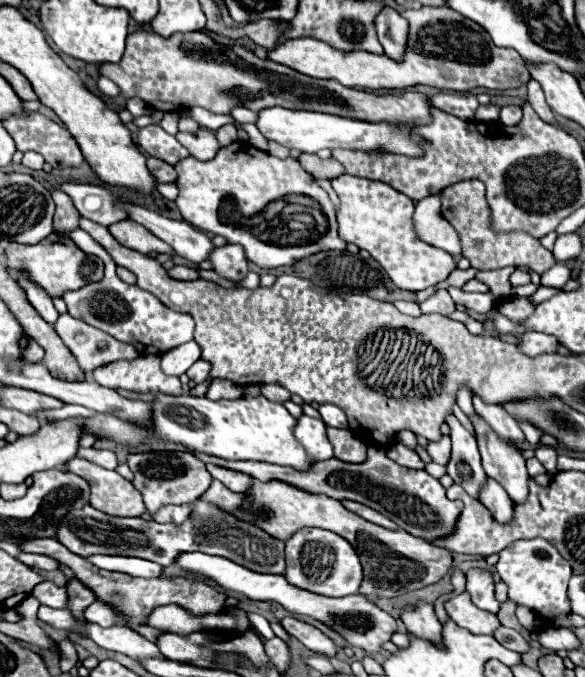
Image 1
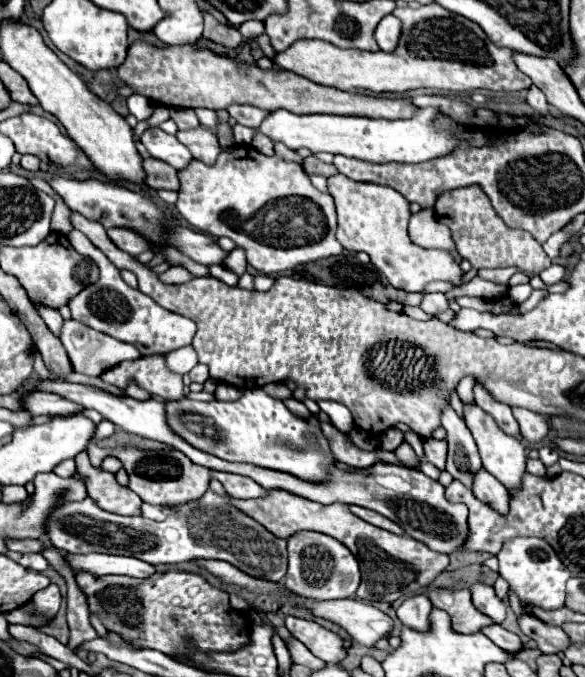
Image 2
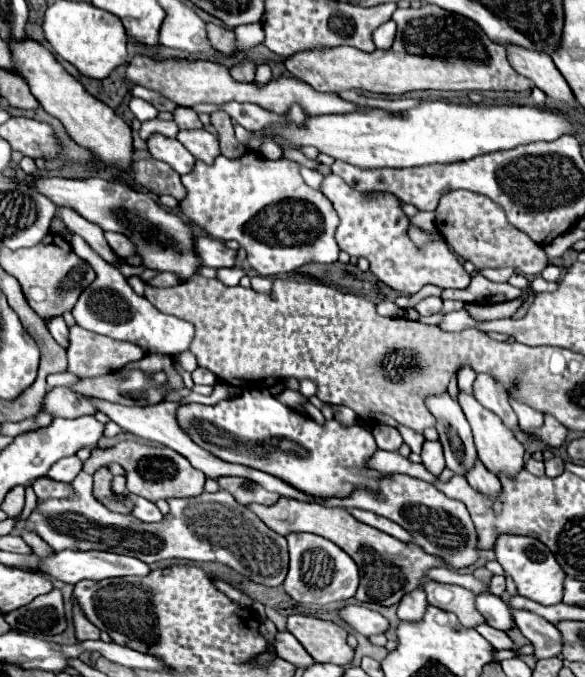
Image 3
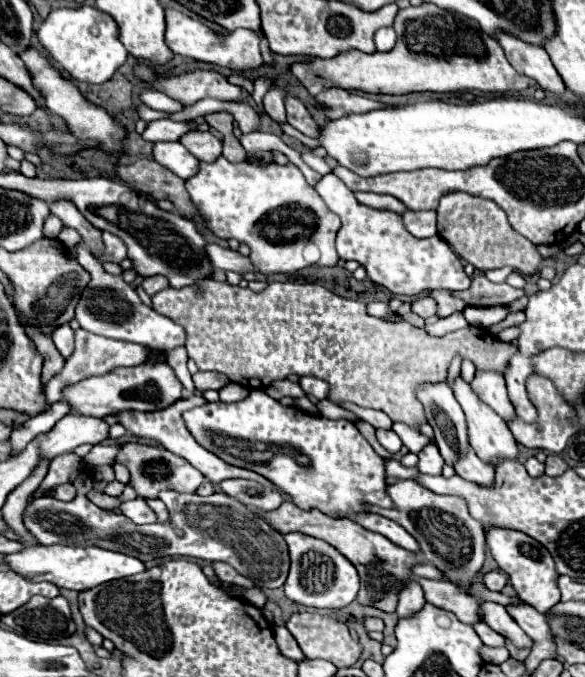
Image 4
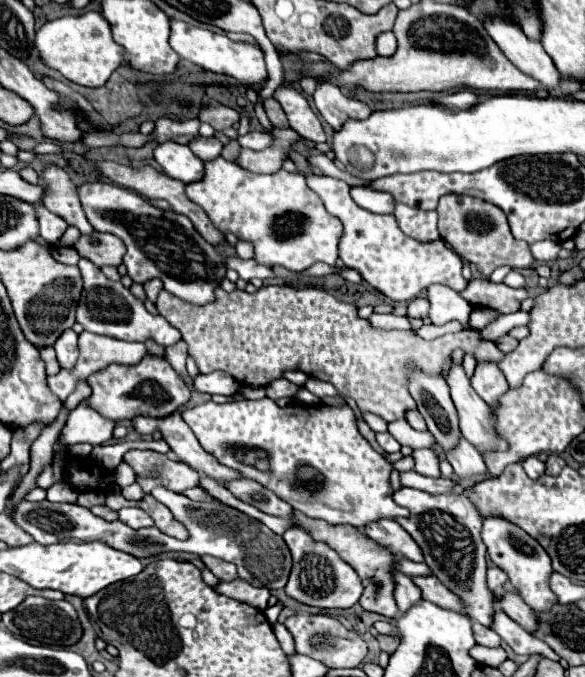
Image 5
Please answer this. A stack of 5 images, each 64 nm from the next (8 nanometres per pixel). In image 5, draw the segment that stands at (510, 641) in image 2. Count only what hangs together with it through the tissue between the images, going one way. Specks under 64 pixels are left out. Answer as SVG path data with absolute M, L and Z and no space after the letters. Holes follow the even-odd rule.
M472 624L472 632L474 632L474 638L476 638L476 642L478 644L482 644L482 646L500 646L502 644L502 640L500 640L500 636L492 630L492 628L488 628L488 626L482 626L482 624Z

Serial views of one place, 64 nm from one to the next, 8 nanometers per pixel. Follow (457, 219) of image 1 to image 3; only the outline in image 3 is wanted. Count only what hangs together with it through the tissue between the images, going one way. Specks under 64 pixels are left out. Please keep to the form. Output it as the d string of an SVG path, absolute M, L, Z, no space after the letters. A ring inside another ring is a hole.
M446 192L436 208L436 226L444 234L448 246L464 260L470 260L476 270L510 266L524 276L538 276L548 266L548 256L544 248L536 244L528 234L512 228L504 218L504 212L490 198L476 192Z

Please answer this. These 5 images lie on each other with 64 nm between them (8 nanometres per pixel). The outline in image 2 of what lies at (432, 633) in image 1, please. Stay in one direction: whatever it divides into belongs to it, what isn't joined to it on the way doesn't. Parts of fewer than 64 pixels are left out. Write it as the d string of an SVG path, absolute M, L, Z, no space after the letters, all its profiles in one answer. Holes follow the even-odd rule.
M412 596L404 600L398 608L398 618L404 626L416 630L416 632L428 632L430 620L428 614L432 612L432 602L426 596Z

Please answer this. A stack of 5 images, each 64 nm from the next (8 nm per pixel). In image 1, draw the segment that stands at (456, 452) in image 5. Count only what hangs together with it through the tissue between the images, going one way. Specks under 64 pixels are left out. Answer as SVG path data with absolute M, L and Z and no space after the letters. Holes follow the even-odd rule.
M488 478L480 492L480 502L492 512L498 524L510 524L514 520L514 502L506 494L506 490L496 484L496 480Z

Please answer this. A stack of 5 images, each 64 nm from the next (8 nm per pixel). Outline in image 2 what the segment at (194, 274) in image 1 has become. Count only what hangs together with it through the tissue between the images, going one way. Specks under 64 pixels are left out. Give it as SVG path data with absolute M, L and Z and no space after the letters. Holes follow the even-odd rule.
M170 266L164 274L160 274L160 278L162 282L168 282L168 284L182 284L182 282L192 280L194 276L184 266Z

